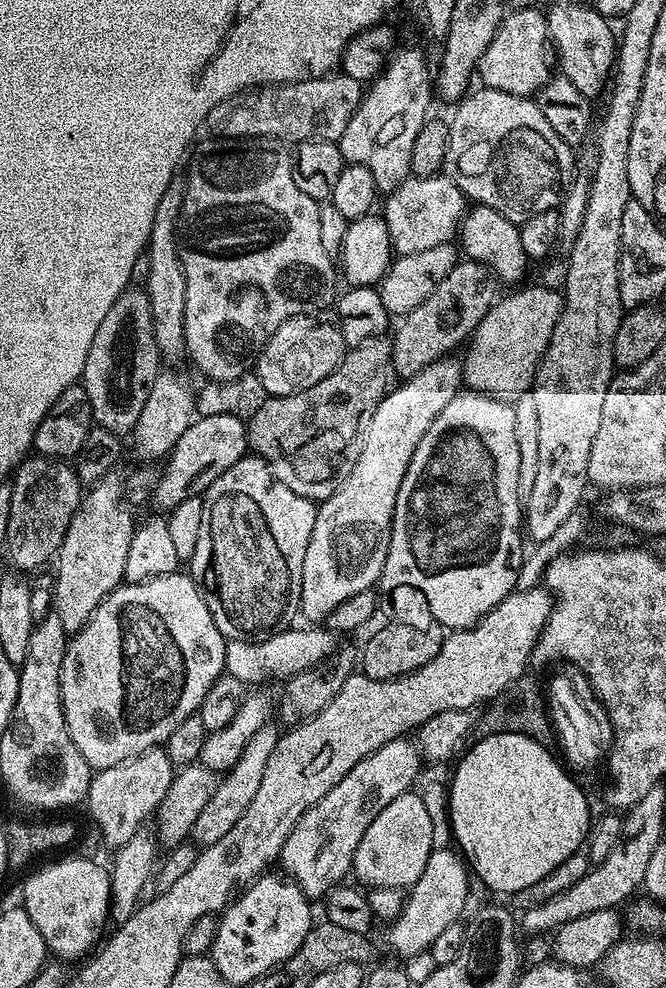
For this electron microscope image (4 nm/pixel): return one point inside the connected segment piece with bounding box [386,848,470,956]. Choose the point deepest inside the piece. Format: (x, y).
(436, 901)

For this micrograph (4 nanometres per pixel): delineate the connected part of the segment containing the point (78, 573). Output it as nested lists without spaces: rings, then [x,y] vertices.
[[[113,470],[105,474],[99,481],[83,493],[78,510],[70,522],[70,526],[64,535],[64,541],[58,555],[55,557],[56,564],[56,589],[52,596],[56,599],[54,614],[62,618],[62,626],[66,626],[69,634],[80,632],[90,622],[94,610],[119,588],[124,580],[126,570],[126,553],[130,550],[130,538],[136,532],[136,524],[132,520],[132,512],[129,501],[124,499],[124,481],[119,471]]]

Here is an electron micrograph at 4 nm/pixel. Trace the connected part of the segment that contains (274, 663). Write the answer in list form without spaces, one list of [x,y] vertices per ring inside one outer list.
[[[293,626],[286,632],[267,636],[264,640],[229,640],[224,646],[224,672],[238,678],[246,686],[258,686],[262,680],[283,682],[318,662],[338,647],[337,633],[326,626]]]

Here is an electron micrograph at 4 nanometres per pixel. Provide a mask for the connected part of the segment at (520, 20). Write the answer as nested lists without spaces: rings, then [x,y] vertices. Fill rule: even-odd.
[[[539,7],[518,8],[509,11],[494,34],[494,42],[486,46],[478,69],[478,80],[485,88],[502,90],[515,96],[535,97],[540,88],[550,79],[550,41],[548,18]]]

